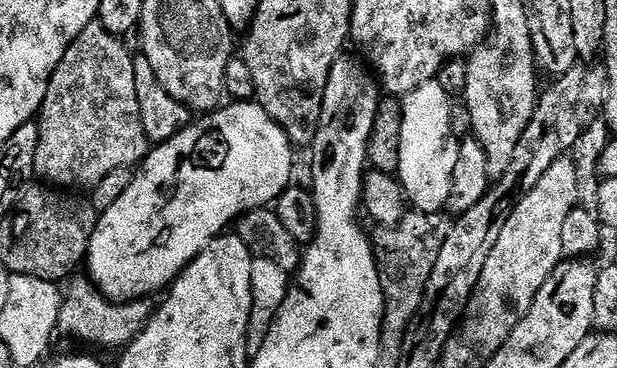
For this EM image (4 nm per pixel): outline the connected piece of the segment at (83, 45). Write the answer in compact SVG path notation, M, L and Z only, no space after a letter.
M90 24L69 47L50 79L44 108L38 114L40 143L37 145L35 172L44 176L43 180L57 190L95 190L114 171L139 166L150 152L150 142L142 127L142 115L138 107L134 57L128 54L124 43L121 38L106 31L103 25Z

